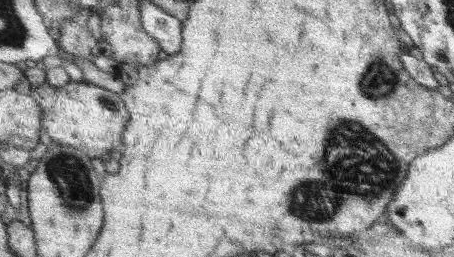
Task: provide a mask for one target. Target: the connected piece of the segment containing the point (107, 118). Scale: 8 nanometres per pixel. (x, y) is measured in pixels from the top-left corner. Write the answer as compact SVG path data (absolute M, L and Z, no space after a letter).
M70 81L60 87L40 83L32 86L31 94L43 107L43 128L55 144L80 149L93 158L106 158L111 149L124 147L122 132L130 113L116 92L86 81Z

